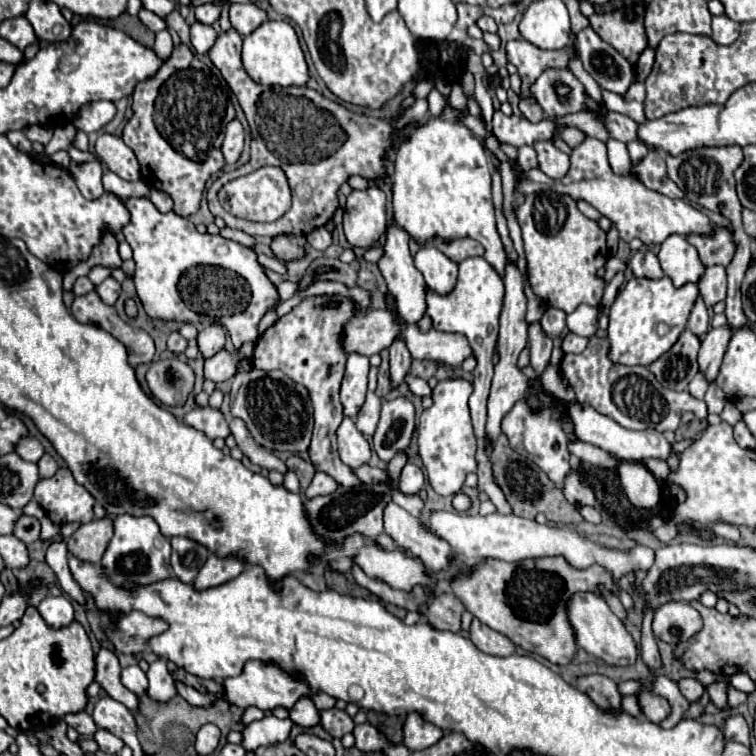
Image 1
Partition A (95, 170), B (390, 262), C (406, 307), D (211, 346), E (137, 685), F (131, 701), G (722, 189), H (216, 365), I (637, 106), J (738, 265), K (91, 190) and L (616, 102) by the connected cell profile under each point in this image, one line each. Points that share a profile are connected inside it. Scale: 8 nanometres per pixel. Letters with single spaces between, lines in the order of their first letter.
A K
B C
D
E
F
G J
H
I L

